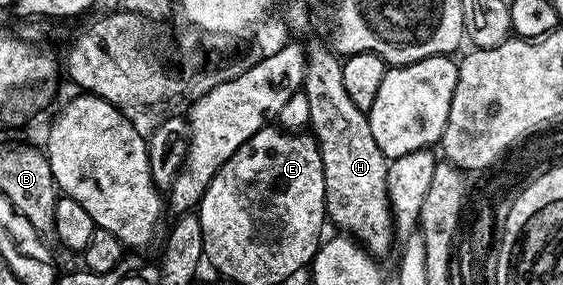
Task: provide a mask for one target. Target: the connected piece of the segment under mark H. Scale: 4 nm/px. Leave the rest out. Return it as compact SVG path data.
M326 43L305 48L305 83L303 91L311 106L309 128L323 158L325 215L334 229L348 234L372 256L384 258L393 248L395 225L389 204L387 170L389 160L379 150L371 134L366 109L351 102L343 86L342 61Z

